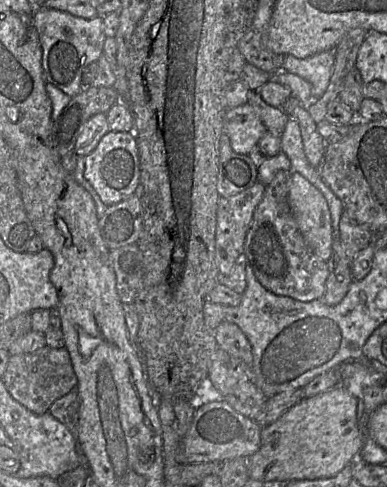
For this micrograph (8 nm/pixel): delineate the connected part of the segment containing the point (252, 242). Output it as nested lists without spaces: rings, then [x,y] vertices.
[[[279,170],[266,186],[247,232],[244,253],[258,281],[278,296],[309,302],[322,299],[329,270],[327,261],[315,255],[305,242],[288,203],[291,171]]]

